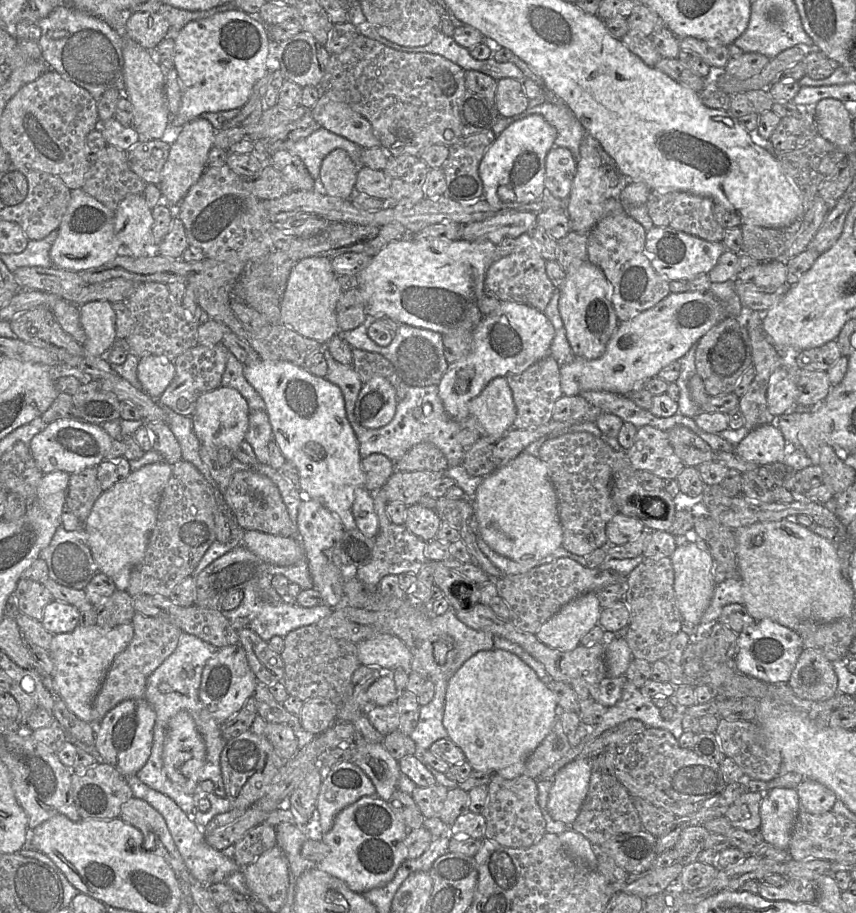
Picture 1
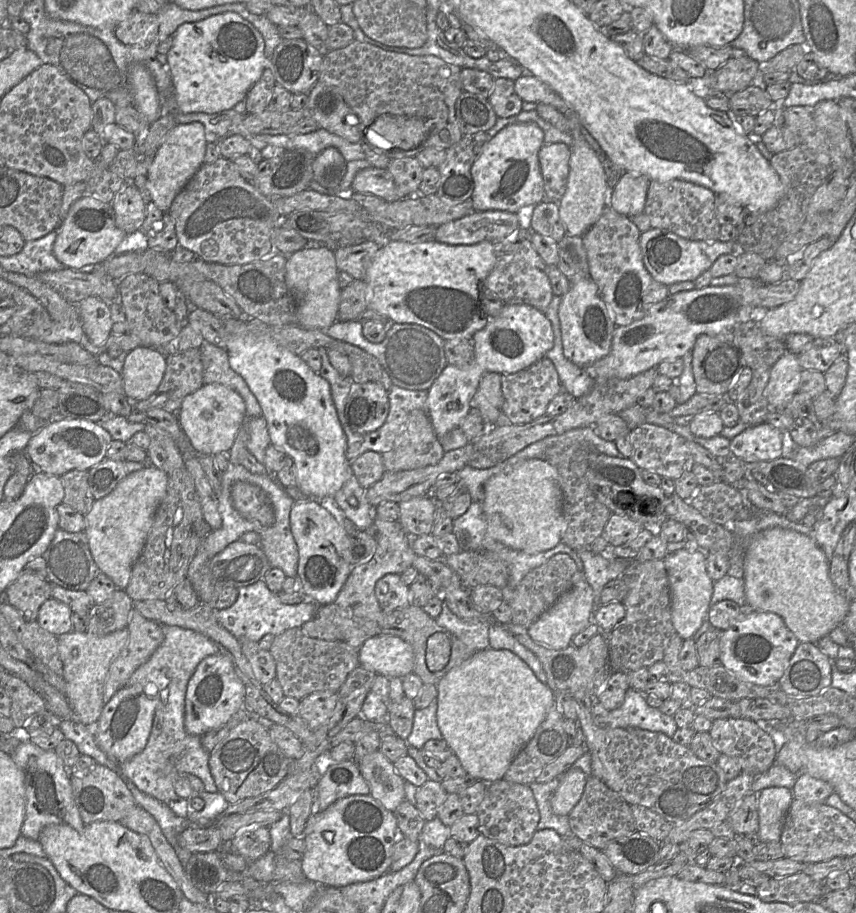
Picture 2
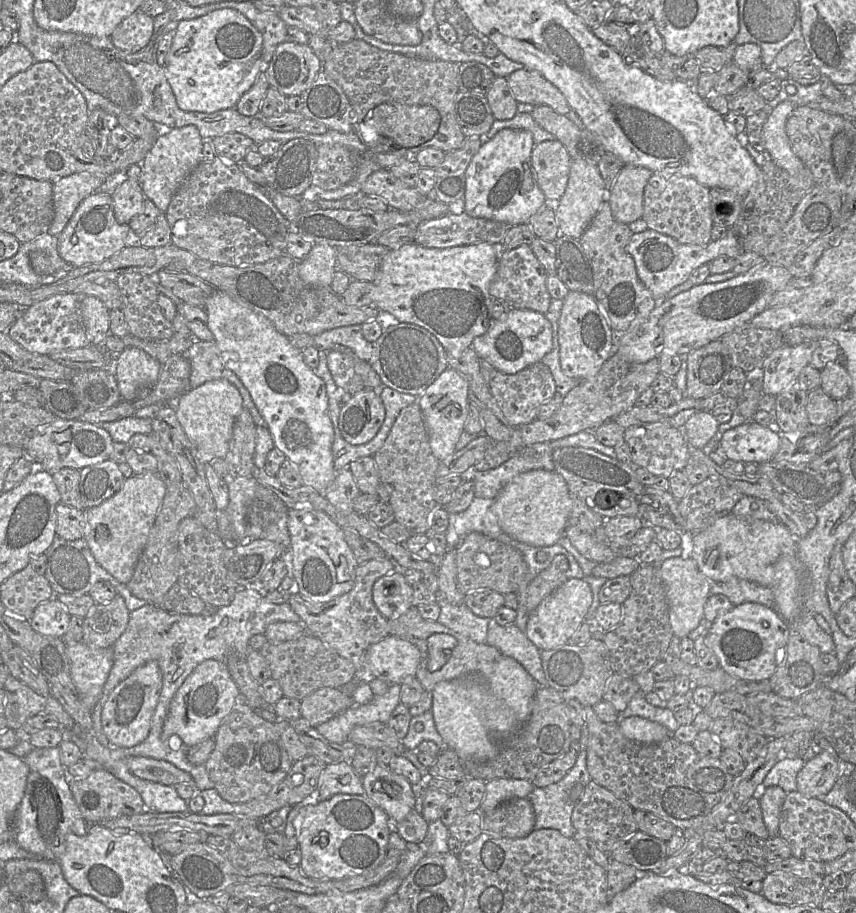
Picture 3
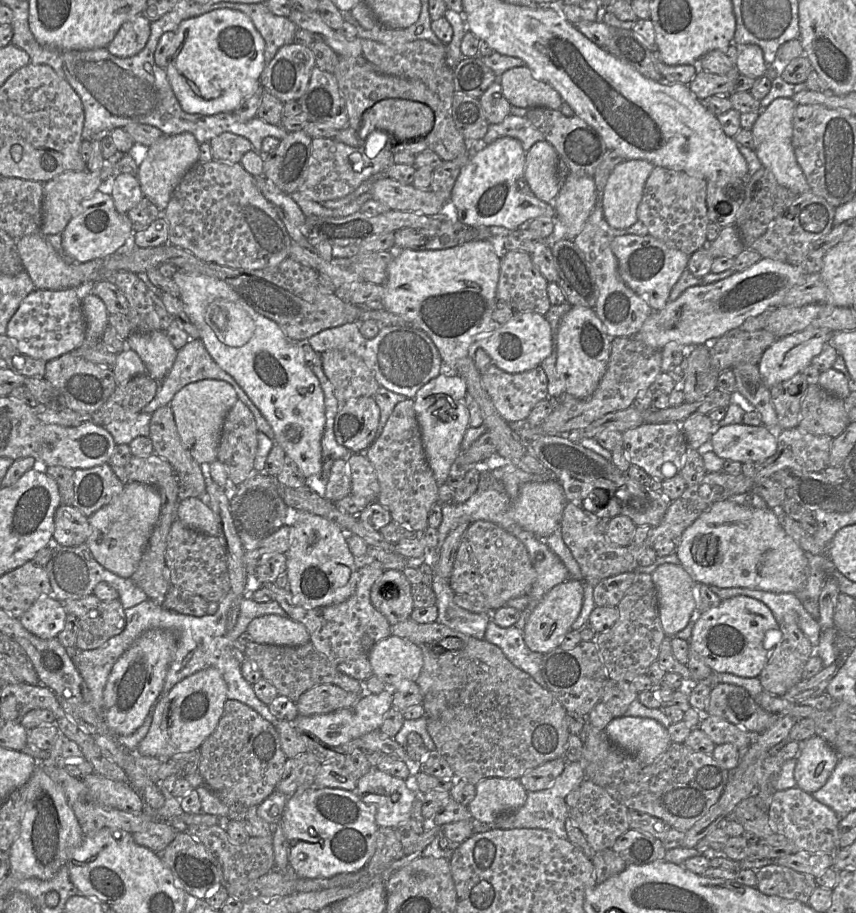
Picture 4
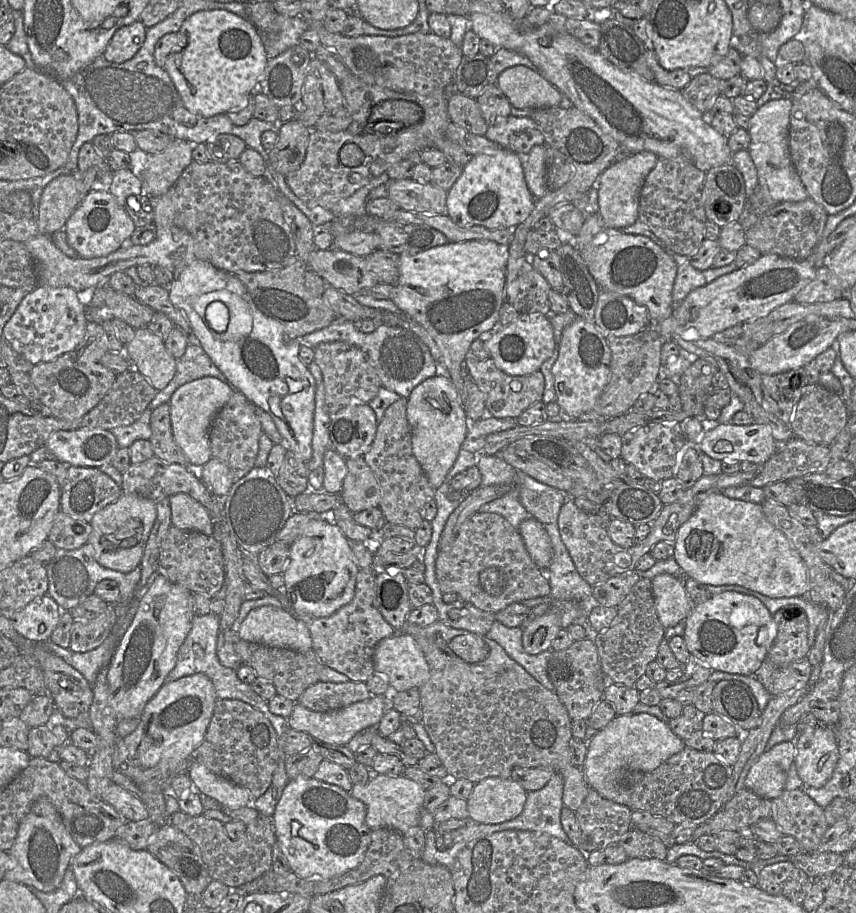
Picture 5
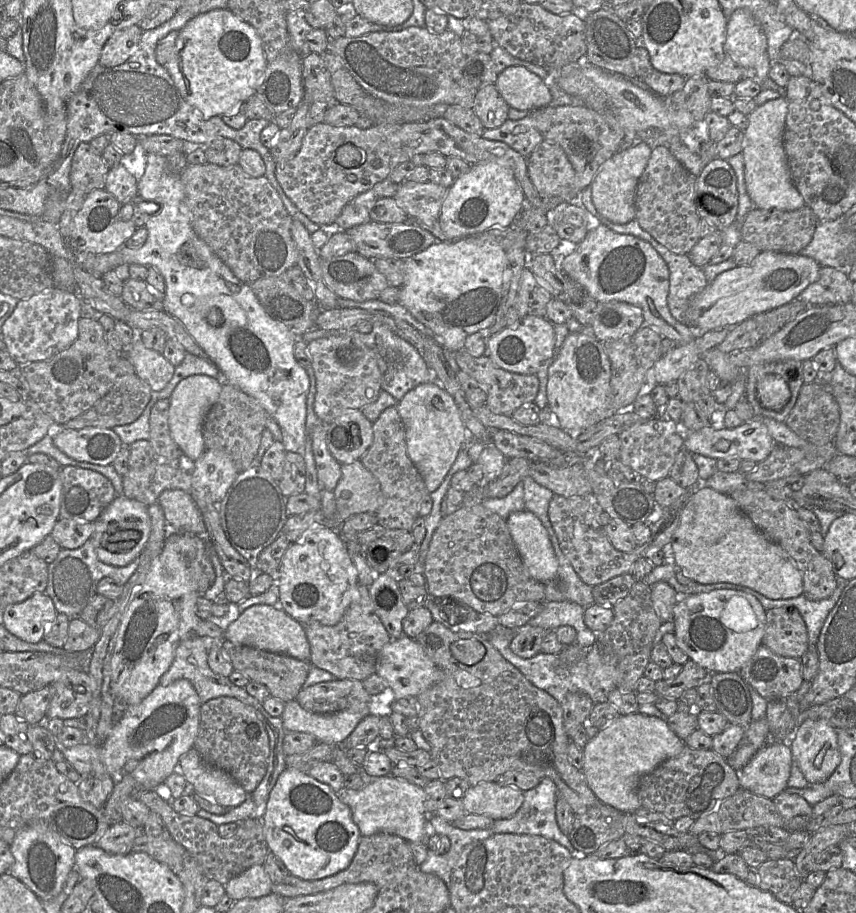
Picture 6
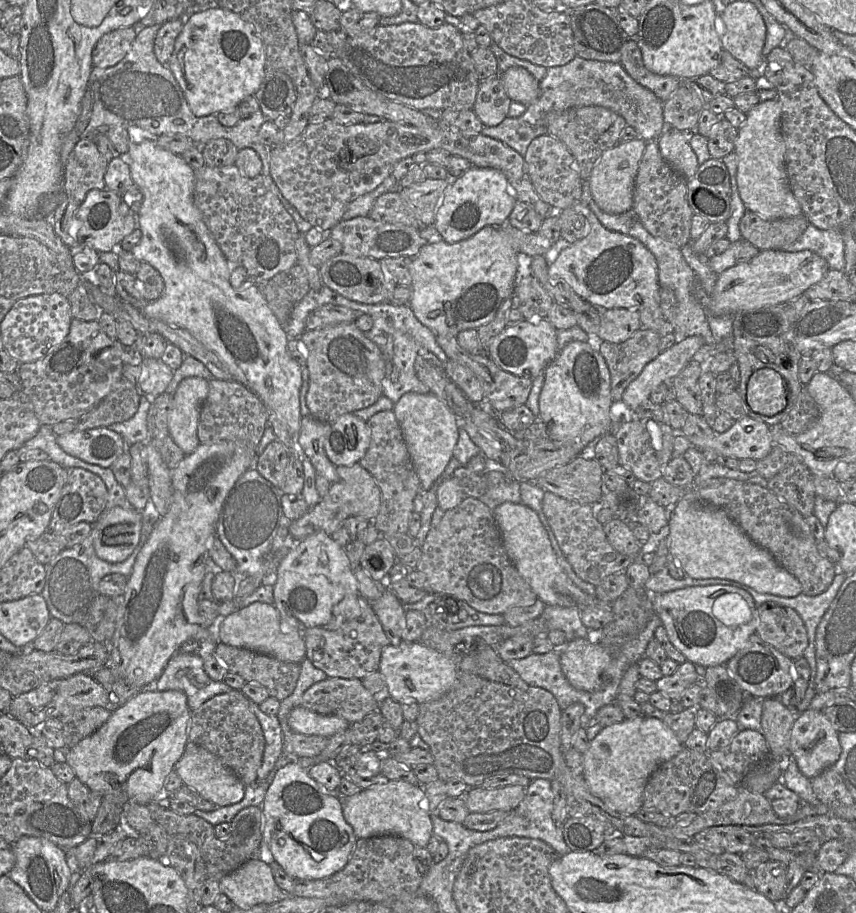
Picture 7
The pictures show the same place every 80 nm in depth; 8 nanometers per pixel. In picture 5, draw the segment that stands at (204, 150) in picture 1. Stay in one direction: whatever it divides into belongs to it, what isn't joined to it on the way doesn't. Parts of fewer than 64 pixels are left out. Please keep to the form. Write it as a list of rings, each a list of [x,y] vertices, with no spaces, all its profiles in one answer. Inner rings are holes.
[[[173,139],[163,151],[151,155],[142,178],[145,194],[159,197],[169,192],[184,169],[193,161],[192,152],[191,143]]]

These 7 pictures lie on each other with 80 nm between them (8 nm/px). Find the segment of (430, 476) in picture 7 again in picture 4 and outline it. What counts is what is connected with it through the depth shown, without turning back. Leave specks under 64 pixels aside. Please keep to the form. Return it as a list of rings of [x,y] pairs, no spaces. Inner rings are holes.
[[[442,373],[422,386],[413,398],[425,456],[438,485],[446,483],[469,427],[466,394],[467,384],[461,376],[456,373]]]

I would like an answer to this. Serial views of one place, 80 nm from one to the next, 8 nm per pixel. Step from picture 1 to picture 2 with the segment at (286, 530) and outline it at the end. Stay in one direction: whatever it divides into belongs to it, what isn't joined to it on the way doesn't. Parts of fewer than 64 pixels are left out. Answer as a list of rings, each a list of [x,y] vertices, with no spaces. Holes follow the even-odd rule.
[[[237,482],[232,487],[231,497],[234,508],[243,518],[259,522],[264,527],[275,523],[273,505],[260,487]]]

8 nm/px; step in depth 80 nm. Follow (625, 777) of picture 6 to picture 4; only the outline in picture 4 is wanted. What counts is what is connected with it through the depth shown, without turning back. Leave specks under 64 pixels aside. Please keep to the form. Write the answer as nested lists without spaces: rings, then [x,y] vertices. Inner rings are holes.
[[[633,716],[617,717],[610,721],[604,732],[615,746],[631,753],[645,765],[652,764],[672,743],[668,729],[651,718]]]

